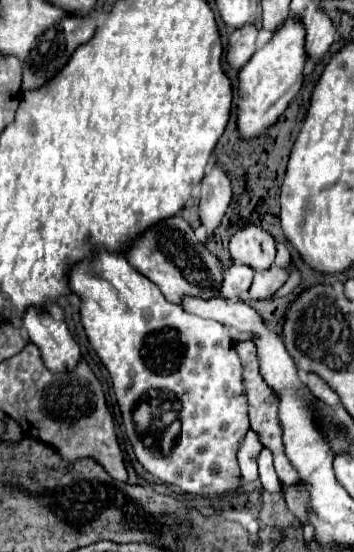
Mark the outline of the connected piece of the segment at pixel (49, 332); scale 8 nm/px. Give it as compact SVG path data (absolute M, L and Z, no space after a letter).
M30 308L22 318L22 326L26 328L30 342L40 350L44 366L48 366L50 372L68 372L82 360L82 352L68 332L68 326L56 322L48 312L42 314L40 310Z

